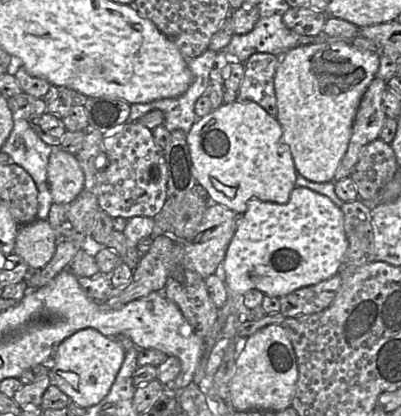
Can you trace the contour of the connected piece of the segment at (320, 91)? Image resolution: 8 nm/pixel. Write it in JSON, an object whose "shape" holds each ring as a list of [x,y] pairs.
{"shape":[[[350,40],[304,44],[281,57],[274,80],[278,107],[276,119],[283,128],[284,140],[291,150],[298,174],[312,182],[334,181],[349,145],[360,101],[377,76],[379,64],[379,53],[359,50],[351,45]]]}

